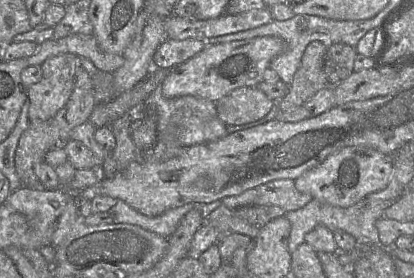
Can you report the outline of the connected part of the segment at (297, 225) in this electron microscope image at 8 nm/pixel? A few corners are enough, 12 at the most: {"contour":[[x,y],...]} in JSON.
{"contour":[[365,197],[348,208],[313,199],[287,212],[293,253],[322,225],[358,246],[379,246],[375,223],[394,201]]}

